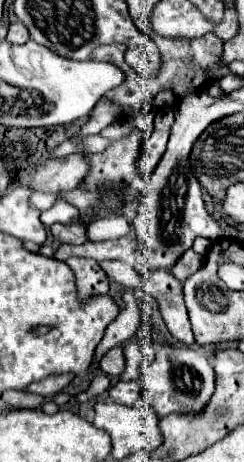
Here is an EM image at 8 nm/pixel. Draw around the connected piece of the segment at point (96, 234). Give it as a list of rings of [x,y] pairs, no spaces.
[[[104,217],[88,225],[90,241],[104,241],[104,239],[118,239],[132,233],[132,221],[126,217]]]

